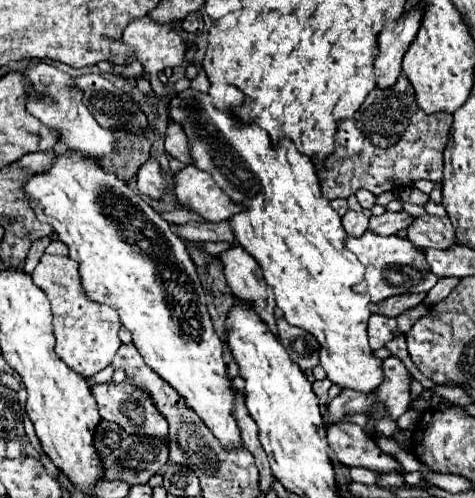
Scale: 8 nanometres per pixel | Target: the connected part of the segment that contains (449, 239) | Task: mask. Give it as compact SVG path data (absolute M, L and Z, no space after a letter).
M424 215L414 219L414 223L408 227L408 241L420 249L450 249L456 245L456 233L448 217Z

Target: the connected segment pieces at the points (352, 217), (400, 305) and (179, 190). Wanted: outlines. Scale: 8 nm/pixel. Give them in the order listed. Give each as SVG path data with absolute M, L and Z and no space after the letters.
M348 211L342 217L342 225L344 225L348 235L360 237L366 231L366 227L368 227L368 215L362 213L362 211Z
M414 293L414 295L396 295L388 297L376 305L372 305L372 313L384 315L384 317L398 317L406 309L412 309L414 305L420 305L424 301L424 293Z
M186 165L180 173L176 173L174 195L188 211L198 213L210 223L224 221L240 211L240 207L224 195L214 179L194 165Z

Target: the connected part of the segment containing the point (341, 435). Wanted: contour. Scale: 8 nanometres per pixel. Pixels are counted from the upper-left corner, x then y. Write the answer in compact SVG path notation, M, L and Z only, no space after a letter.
M354 423L330 425L328 445L334 449L338 461L348 467L366 467L378 473L392 473L402 467L394 455L384 453L374 439Z

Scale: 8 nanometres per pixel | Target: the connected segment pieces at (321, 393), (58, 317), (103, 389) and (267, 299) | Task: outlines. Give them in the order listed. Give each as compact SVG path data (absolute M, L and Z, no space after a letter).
M322 379L322 381L314 381L314 393L318 395L318 399L320 399L320 405L326 405L326 401L328 401L328 389L330 389L330 381L328 379Z
M42 255L40 263L32 271L32 279L38 287L42 287L52 303L54 315L54 335L56 335L56 355L82 377L92 377L94 373L108 367L122 345L118 331L120 321L118 313L96 301L90 301L80 285L78 265L70 257L60 255Z
M114 381L104 383L104 385L92 385L92 393L98 401L98 411L100 411L102 419L118 423L130 435L136 433L136 435L148 435L148 437L160 437L160 439L168 437L166 419L156 411L150 395L142 389L138 389L136 385L132 385L132 381L122 381L120 385L116 385Z
M232 245L230 249L222 251L218 259L224 265L224 275L232 293L252 303L254 311L258 311L258 315L268 323L268 327L274 333L278 333L276 317L274 317L274 307L276 307L274 293L272 287L266 285L262 277L262 269L252 259L252 255L248 255L244 247Z

